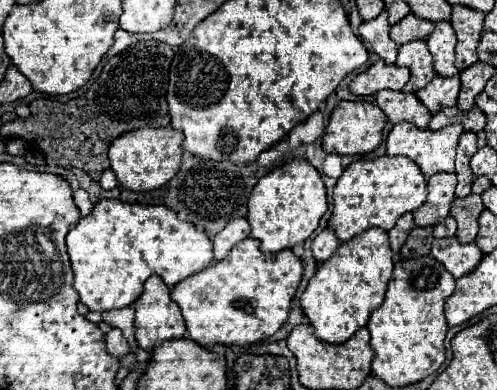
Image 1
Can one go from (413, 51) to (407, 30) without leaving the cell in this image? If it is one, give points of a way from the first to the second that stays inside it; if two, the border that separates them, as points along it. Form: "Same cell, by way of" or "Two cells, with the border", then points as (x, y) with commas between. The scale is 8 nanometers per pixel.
Two cells, with the border (399, 47), (402, 46), (402, 44), (407, 44), (408, 42), (413, 42), (416, 40), (426, 41)

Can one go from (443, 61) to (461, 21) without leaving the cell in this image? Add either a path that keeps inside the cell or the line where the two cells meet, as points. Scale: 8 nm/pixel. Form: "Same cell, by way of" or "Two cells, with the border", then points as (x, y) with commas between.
Two cells, with the border (450, 21), (452, 23), (452, 28), (454, 29), (454, 32), (457, 36), (457, 44), (455, 47), (455, 65), (459, 71)

